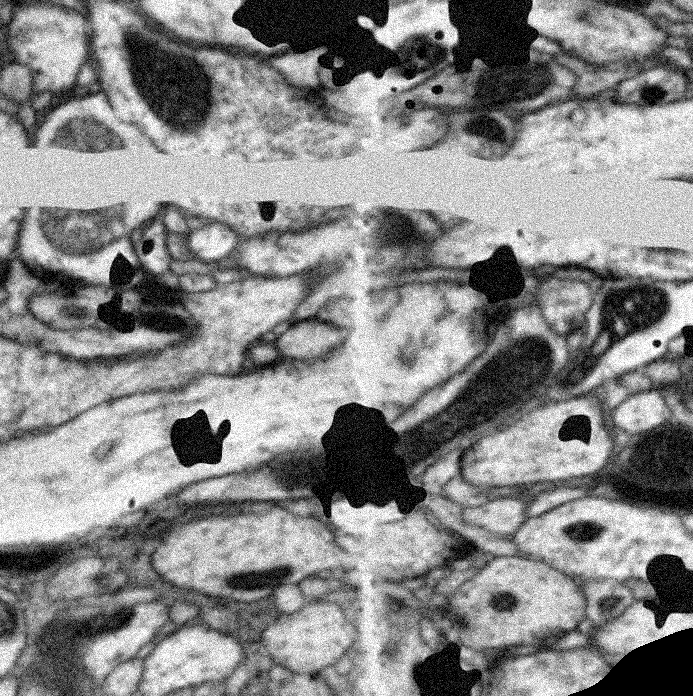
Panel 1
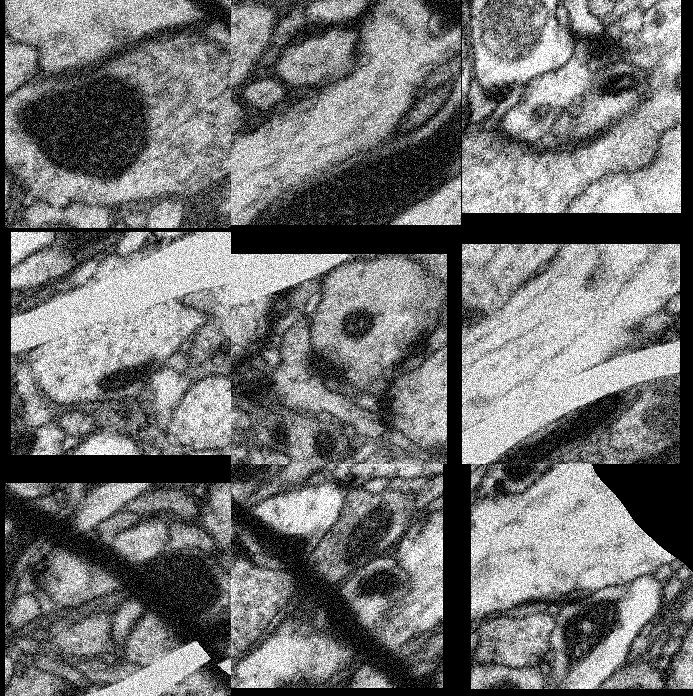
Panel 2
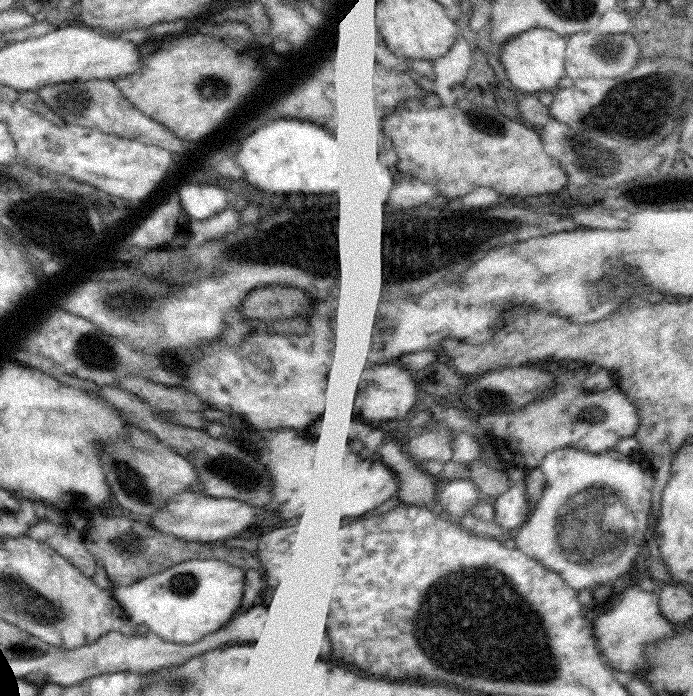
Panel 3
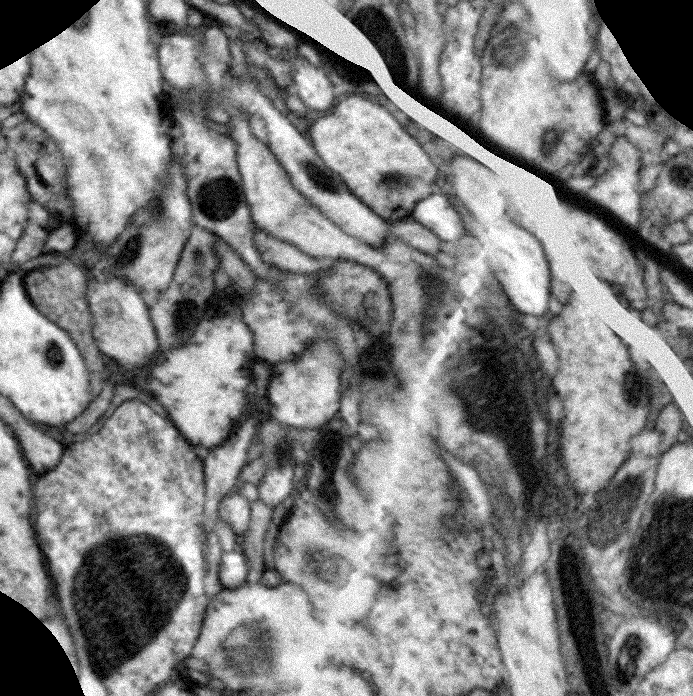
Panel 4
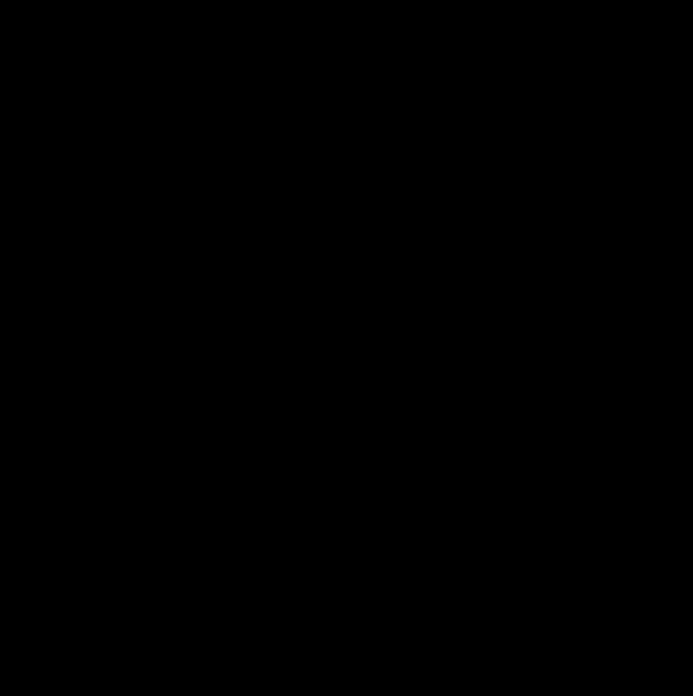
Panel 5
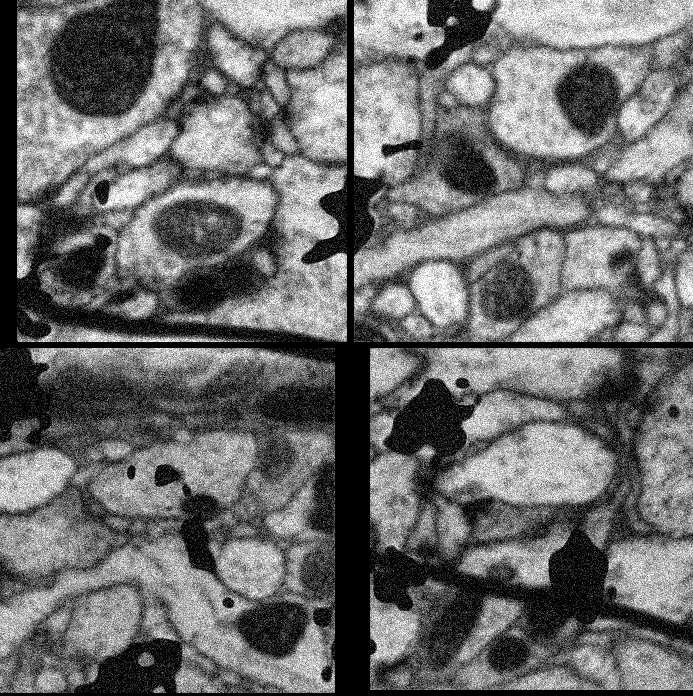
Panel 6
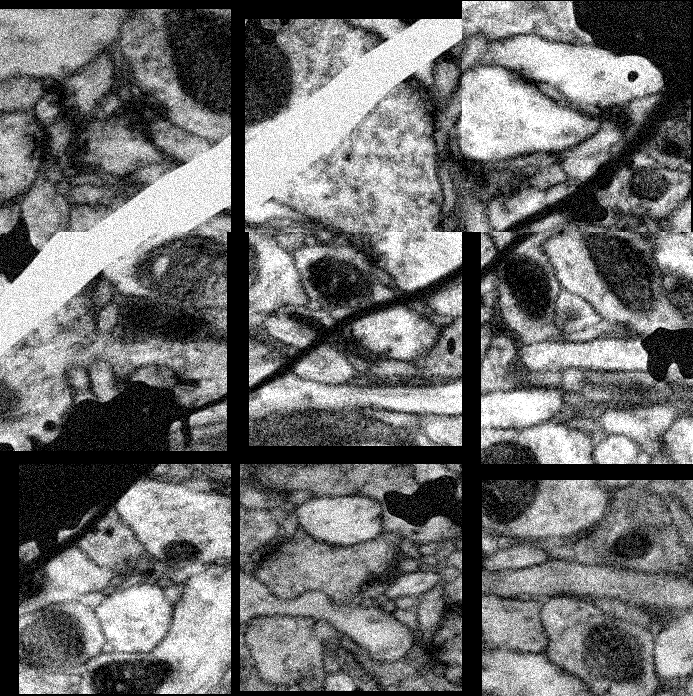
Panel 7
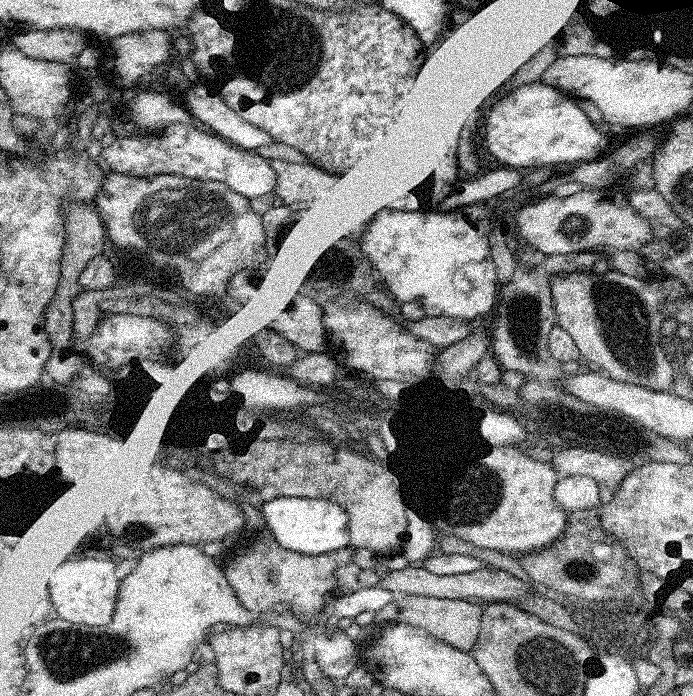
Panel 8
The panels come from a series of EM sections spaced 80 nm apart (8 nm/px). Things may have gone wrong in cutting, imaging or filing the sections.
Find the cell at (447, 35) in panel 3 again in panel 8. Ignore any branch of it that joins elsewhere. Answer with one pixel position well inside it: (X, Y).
(251, 661)

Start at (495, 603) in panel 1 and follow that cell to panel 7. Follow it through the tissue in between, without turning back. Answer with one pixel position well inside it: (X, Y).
(508, 622)

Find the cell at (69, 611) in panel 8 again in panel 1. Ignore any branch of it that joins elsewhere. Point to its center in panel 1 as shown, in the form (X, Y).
(191, 657)

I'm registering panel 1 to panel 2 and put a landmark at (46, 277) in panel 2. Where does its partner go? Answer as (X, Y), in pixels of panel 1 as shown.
(205, 501)

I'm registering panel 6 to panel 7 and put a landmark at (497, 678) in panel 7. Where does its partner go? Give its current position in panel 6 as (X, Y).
(613, 311)

